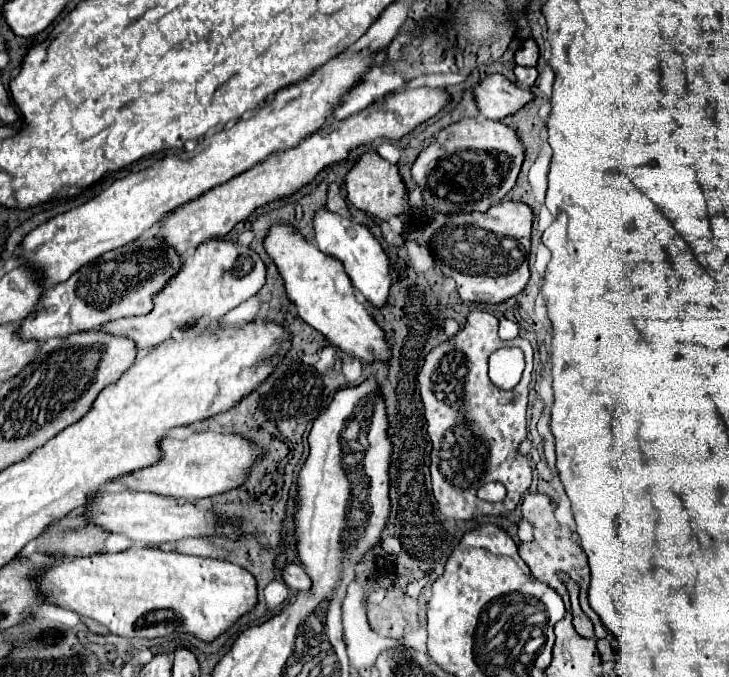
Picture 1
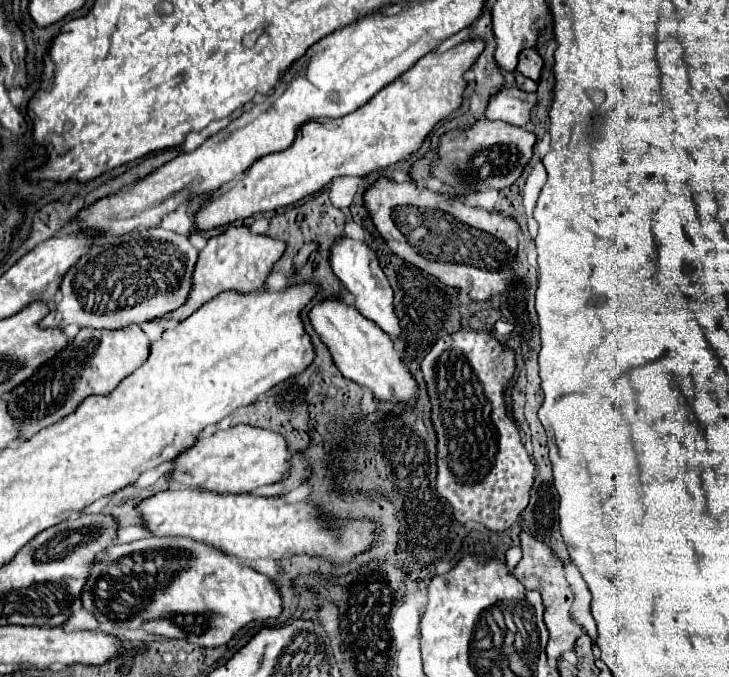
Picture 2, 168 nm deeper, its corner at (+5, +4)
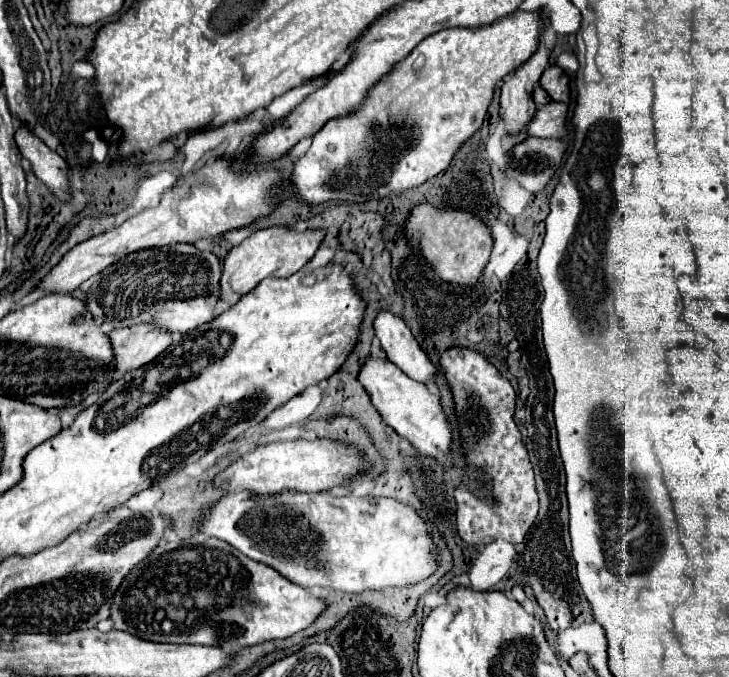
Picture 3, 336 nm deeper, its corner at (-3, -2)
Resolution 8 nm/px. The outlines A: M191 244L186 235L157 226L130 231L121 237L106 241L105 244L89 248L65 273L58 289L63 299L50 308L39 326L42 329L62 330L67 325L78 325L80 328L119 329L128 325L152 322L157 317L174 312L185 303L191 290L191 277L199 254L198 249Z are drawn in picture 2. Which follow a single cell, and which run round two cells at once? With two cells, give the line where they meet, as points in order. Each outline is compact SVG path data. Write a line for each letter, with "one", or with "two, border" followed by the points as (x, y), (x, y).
A: one

